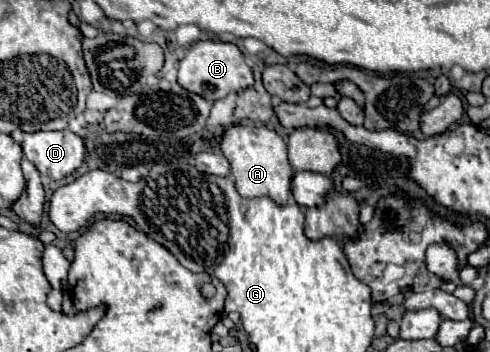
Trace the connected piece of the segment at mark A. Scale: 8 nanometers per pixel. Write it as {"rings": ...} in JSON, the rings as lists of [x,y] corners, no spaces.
{"rings":[[[233,125],[223,135],[221,151],[231,163],[231,175],[241,197],[271,197],[277,205],[285,205],[289,201],[295,171],[287,159],[287,145],[275,131],[267,127]]]}

